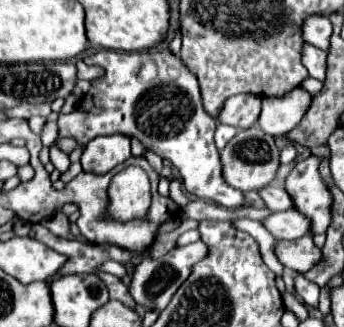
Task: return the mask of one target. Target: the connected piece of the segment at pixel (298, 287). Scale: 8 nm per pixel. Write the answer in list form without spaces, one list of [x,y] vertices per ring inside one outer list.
[[[305,274],[295,276],[295,292],[301,296],[301,300],[309,306],[319,304],[319,286],[315,282],[309,282]]]

